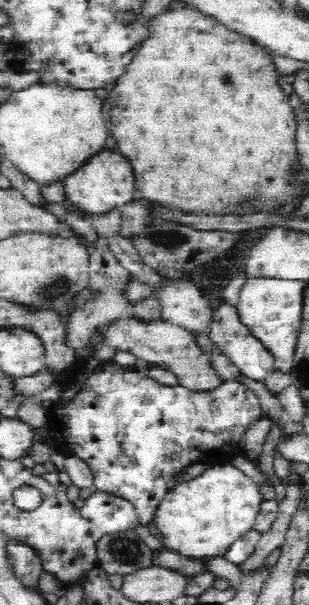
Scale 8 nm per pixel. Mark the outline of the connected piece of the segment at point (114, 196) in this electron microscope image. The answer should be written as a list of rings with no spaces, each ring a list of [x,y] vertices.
[[[103,146],[96,154],[88,157],[72,174],[63,181],[68,202],[82,214],[100,215],[116,208],[118,204],[128,204],[133,200],[136,178],[130,160],[118,150]]]

